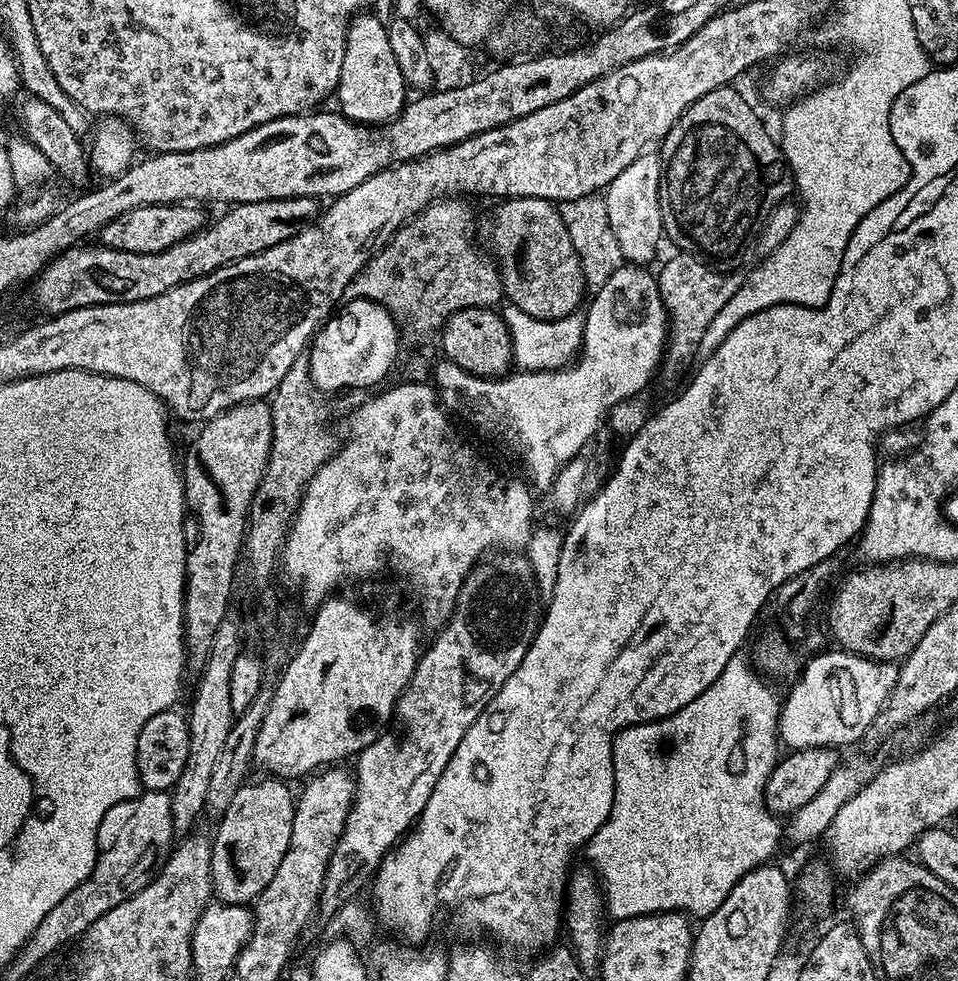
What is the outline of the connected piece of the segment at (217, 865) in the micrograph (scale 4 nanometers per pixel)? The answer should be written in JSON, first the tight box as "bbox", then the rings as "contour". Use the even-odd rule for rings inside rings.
{"bbox":[212,778,296,905],"contour":[[[279,778],[249,779],[243,783],[237,794],[231,799],[230,806],[215,825],[216,836],[212,841],[212,891],[215,899],[222,904],[251,905],[260,891],[270,886],[270,878],[282,866],[282,858],[286,858],[286,850],[290,846],[290,834],[294,830],[294,814],[296,801],[289,785]]]}

